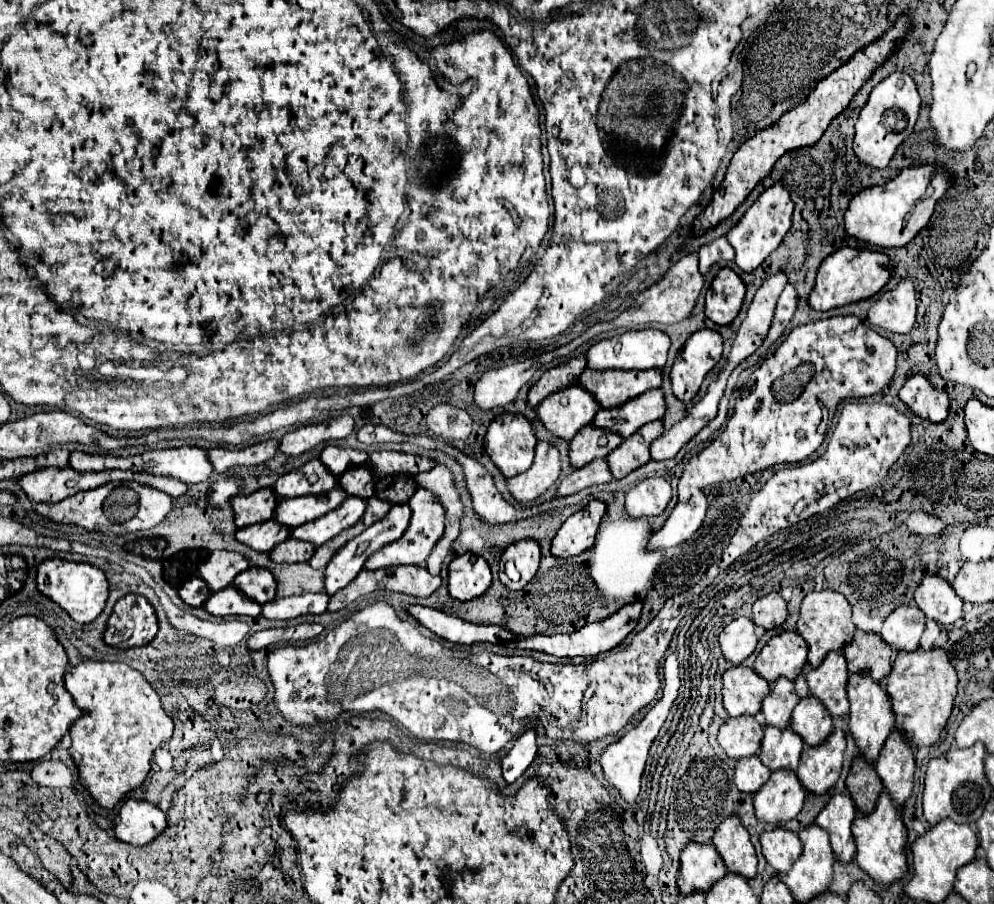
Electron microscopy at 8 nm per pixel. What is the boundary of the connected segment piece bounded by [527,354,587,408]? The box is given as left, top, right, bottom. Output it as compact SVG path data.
M579 354L577 358L571 358L567 364L559 364L551 370L547 370L539 382L535 386L531 386L529 396L527 396L527 404L529 408L535 408L541 404L541 400L545 400L549 394L559 392L563 388L569 388L573 384L577 384L581 372L585 370L585 356Z

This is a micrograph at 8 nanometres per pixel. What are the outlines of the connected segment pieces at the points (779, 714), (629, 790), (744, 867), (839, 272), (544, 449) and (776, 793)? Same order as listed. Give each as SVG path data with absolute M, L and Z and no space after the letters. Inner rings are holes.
M779 678L773 686L769 696L763 700L763 714L765 714L765 724L775 726L775 728L789 728L791 722L791 712L795 704L799 702L799 696L795 694L793 682L787 678Z
M669 654L665 660L665 686L663 686L663 698L645 714L645 718L629 732L625 732L619 742L613 742L607 746L607 750L601 754L601 766L603 766L603 774L607 778L607 782L619 790L621 798L629 804L635 804L637 796L639 796L639 786L641 786L641 776L645 770L645 762L647 762L647 754L649 748L653 744L653 740L659 734L659 728L663 726L663 722L667 720L667 714L675 702L675 698L679 695L681 687L679 662L675 654Z
M737 816L725 818L713 836L713 846L723 858L727 872L739 874L743 878L755 878L757 874L757 854L749 840L747 830L743 830Z
M845 246L823 260L817 272L817 284L809 296L809 304L815 310L833 310L845 304L853 304L853 302L871 298L889 282L893 274L891 268L893 268L893 262L883 252ZM885 262L887 262L887 270L885 270Z
M539 442L535 446L535 460L531 468L519 476L509 478L507 488L517 502L531 504L535 498L539 498L551 488L551 484L559 478L559 472L559 450L553 444Z
M777 770L771 774L769 782L755 792L755 816L767 824L779 824L793 820L805 800L805 788L793 772Z

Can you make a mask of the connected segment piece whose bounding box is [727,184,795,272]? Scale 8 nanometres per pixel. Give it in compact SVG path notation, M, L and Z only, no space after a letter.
M775 184L775 186L767 188L755 200L755 204L747 210L747 214L741 218L741 222L727 232L727 240L735 248L735 264L743 272L753 272L781 244L783 236L791 228L793 208L795 208L795 204L791 202L791 196L789 196L787 188L783 184Z

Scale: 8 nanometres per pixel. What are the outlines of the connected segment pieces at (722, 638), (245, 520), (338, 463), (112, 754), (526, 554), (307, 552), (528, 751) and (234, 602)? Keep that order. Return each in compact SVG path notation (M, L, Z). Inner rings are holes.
M737 618L737 620L733 620L719 634L719 644L721 644L723 656L729 662L741 664L757 648L757 636L755 636L753 620L751 618Z
M263 488L251 496L231 498L231 506L235 514L235 526L245 528L251 524L259 524L263 520L271 520L277 506L277 496L271 488Z
M325 446L325 450L321 452L319 460L325 464L325 468L339 476L343 474L347 468L351 466L363 466L369 460L367 452L359 452L359 450L349 450L349 448L337 448L337 446Z
M85 660L65 674L65 688L71 692L75 704L83 712L83 716L77 718L71 726L69 734L73 738L73 746L69 754L79 770L79 782L97 800L97 804L109 812L127 792L145 782L151 770L151 760L155 750L173 734L173 720L165 714L157 692L149 686L147 680L137 680L137 678L141 678L141 674L123 662L111 664L93 660Z
M519 540L515 544L511 544L509 548L505 548L505 552L501 554L501 582L505 588L509 590L521 590L537 572L539 568L539 558L541 558L541 548L539 548L539 542L537 540ZM507 560L513 560L519 574L521 574L521 580L519 582L511 582L507 576L505 576L505 562Z
M285 540L279 546L275 546L275 550L269 552L269 558L273 562L279 564L293 564L293 562L309 562L309 558L313 556L315 546L311 546L311 542L303 542L303 540Z
M527 730L523 732L513 748L509 750L509 754L501 760L501 770L503 770L503 780L507 784L513 784L529 766L531 762L535 760L535 754L537 754L537 746L535 746L535 730Z
M227 586L227 590L213 592L209 600L203 604L203 608L217 618L225 616L251 616L257 618L261 614L261 606L257 602L251 602L245 598L235 586Z

